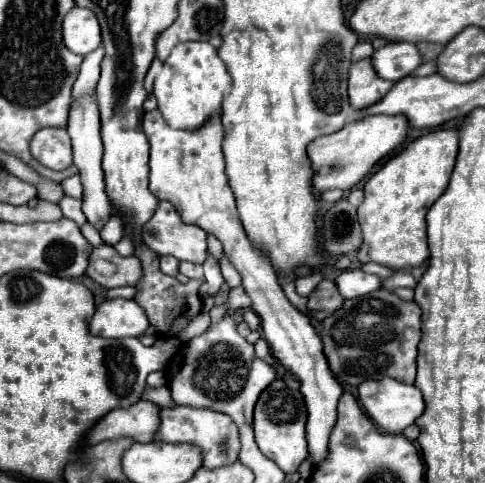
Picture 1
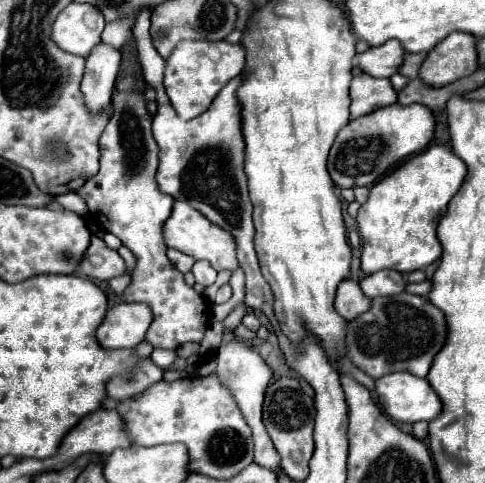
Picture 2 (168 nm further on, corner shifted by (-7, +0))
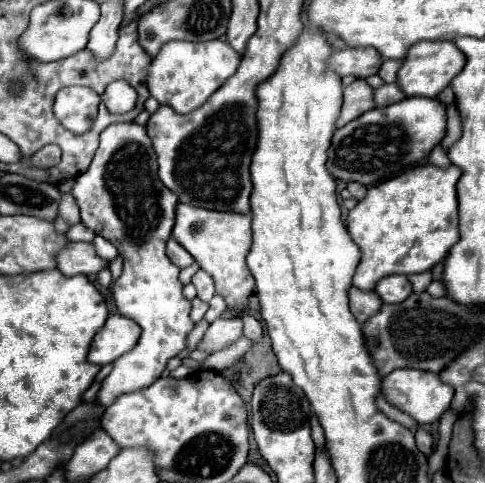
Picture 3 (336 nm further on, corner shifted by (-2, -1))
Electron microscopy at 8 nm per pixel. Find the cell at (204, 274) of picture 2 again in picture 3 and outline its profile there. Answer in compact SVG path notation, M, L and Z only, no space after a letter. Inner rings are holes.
M204 270L196 272L196 276L192 278L192 284L196 286L198 290L198 298L204 300L204 302L210 302L212 296L216 294L216 288L214 288L214 280L210 278L210 274L206 274Z

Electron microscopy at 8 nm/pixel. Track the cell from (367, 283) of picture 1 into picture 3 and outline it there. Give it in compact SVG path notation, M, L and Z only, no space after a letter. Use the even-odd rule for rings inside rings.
M388 276L378 282L376 292L386 304L398 304L412 294L412 286L406 276Z

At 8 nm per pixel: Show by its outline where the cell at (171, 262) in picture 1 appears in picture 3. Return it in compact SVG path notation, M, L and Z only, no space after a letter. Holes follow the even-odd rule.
M174 238L168 240L166 254L168 254L168 258L172 260L172 264L176 264L178 268L186 268L186 266L190 266L190 264L194 262L194 258L192 258L192 256L190 256Z

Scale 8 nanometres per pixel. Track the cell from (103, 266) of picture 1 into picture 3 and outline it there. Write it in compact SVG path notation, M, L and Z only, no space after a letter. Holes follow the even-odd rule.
M68 242L56 258L56 268L66 276L76 274L98 274L98 270L106 268L108 264L96 256L96 250L90 242Z

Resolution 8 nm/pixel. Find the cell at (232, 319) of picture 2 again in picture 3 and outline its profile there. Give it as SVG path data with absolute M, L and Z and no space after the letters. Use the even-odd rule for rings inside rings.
M218 318L208 326L208 330L206 330L202 342L198 344L198 348L212 354L212 352L228 348L240 336L242 336L242 320L240 318L228 318L228 320Z

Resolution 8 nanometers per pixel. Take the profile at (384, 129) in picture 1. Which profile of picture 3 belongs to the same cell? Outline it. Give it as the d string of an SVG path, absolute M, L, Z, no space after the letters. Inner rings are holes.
M412 96L402 102L372 108L332 136L328 150L328 172L344 182L360 182L364 186L388 180L408 168L424 164L434 146L446 136L446 106L436 98Z

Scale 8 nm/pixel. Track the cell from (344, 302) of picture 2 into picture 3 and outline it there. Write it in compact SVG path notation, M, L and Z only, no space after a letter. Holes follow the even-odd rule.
M350 288L350 312L356 316L360 324L364 324L372 314L376 314L382 306L382 300L376 292L364 292L358 288Z

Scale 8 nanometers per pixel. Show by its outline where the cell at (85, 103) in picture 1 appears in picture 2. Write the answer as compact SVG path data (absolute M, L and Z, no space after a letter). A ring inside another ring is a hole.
M99 43L91 57L87 57L85 75L81 81L81 93L85 99L85 107L91 115L103 113L103 107L111 103L113 85L119 73L121 53L105 43Z

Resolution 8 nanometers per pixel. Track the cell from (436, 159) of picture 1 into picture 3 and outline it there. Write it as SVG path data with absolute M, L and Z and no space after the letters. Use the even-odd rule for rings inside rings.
M432 164L416 166L412 170L406 170L404 174L384 180L376 186L368 188L368 194L358 200L358 204L348 212L346 226L352 236L352 240L362 250L362 260L354 274L354 286L360 290L374 290L378 280L392 274L416 274L432 270L438 262L442 262L450 248L458 242L458 200L456 200L456 182L460 180L462 172L458 166L450 168L438 168Z

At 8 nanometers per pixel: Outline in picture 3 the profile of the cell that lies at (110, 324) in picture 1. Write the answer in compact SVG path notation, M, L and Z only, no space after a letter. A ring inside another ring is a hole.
M122 314L108 316L102 330L94 336L88 352L88 362L96 366L106 366L116 362L122 354L130 352L140 338L140 326L124 318Z

